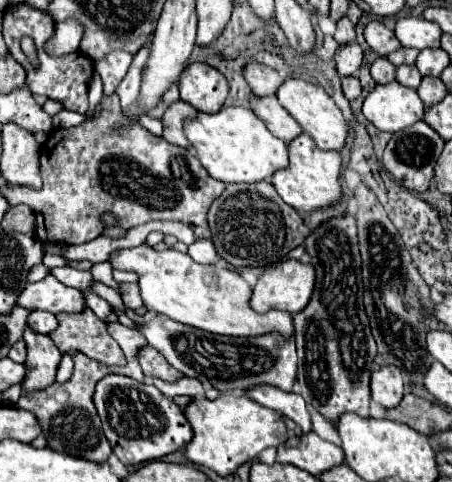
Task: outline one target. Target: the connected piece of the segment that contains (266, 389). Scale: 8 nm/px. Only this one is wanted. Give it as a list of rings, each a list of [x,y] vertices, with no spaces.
[[[267,384],[247,388],[247,390],[243,390],[243,394],[247,398],[259,402],[265,408],[271,408],[275,412],[289,416],[293,422],[297,422],[303,428],[303,432],[311,430],[311,414],[309,414],[309,408],[307,408],[307,402],[303,400],[303,396],[299,396],[295,392],[285,392],[275,386],[267,386]]]

